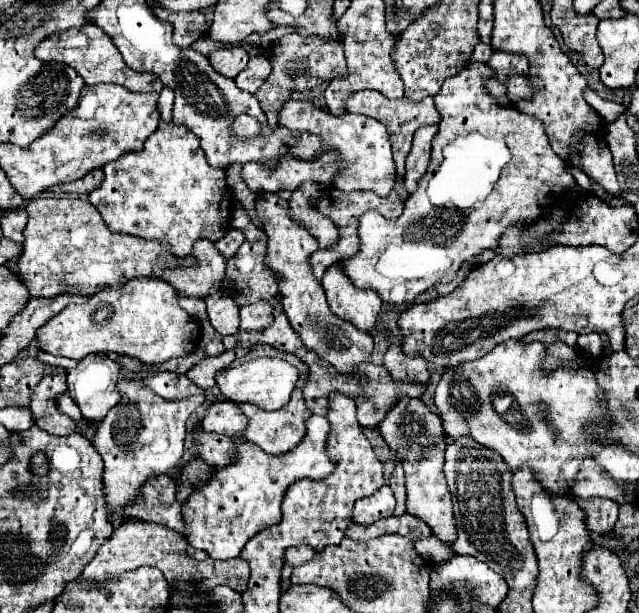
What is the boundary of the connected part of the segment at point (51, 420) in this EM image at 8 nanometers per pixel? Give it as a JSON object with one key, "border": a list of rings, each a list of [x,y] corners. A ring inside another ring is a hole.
{"border":[[[58,368],[54,370],[54,374],[48,374],[46,378],[42,378],[42,382],[38,382],[32,400],[30,400],[30,410],[34,416],[34,422],[54,434],[54,436],[68,436],[70,432],[82,432],[88,440],[94,438],[94,430],[98,428],[98,424],[94,422],[86,422],[84,418],[80,422],[74,422],[72,418],[66,418],[66,414],[62,414],[58,410],[58,406],[54,406],[54,398],[58,398],[58,394],[64,394],[68,390],[66,386],[66,370]]]}

